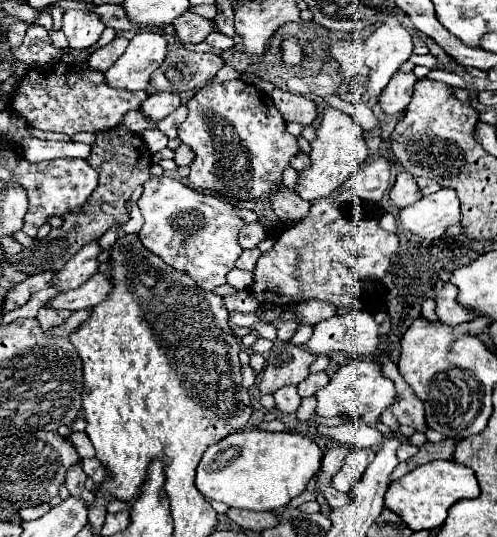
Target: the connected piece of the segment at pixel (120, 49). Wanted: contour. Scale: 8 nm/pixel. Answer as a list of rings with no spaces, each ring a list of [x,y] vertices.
[[[117,36],[117,38],[115,38],[113,42],[109,42],[107,46],[97,48],[97,50],[91,54],[89,62],[87,62],[89,68],[93,68],[93,70],[101,70],[101,72],[109,70],[109,68],[115,64],[115,60],[125,52],[127,44],[129,44],[127,38]]]

